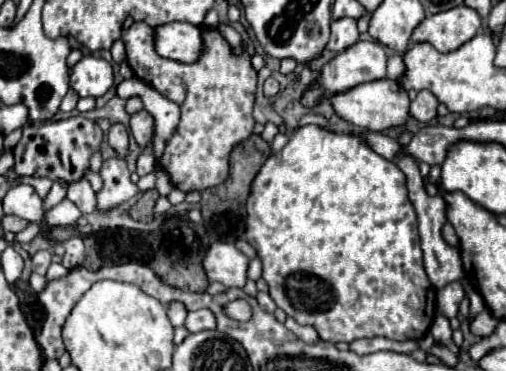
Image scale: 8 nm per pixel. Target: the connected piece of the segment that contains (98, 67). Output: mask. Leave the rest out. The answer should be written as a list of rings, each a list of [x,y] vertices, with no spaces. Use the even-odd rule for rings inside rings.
[[[83,56],[71,70],[71,88],[81,96],[103,96],[114,84],[111,64],[99,56]]]

